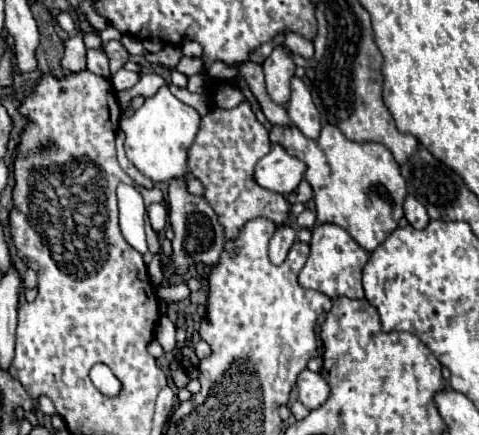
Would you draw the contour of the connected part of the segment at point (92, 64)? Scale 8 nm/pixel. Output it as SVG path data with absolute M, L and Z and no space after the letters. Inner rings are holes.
M87 50L86 69L99 76L110 77L109 62L103 50Z

